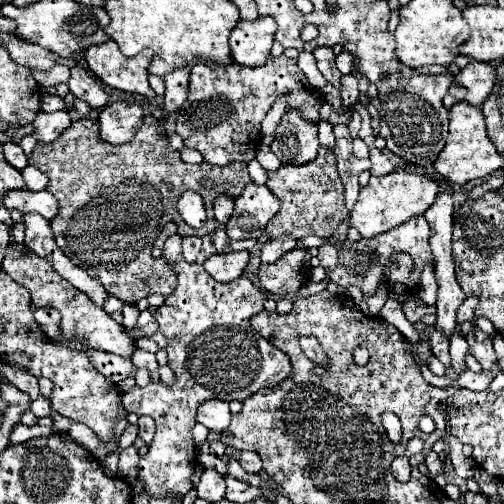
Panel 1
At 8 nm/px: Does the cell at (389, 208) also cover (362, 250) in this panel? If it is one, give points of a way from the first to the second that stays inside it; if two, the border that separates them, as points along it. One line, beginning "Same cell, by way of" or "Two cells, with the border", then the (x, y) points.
Two cells, with the border (362, 238), (375, 238), (380, 234), (384, 234), (384, 232), (397, 228), (400, 224), (404, 224), (404, 222), (411, 220), (414, 216), (424, 215)

